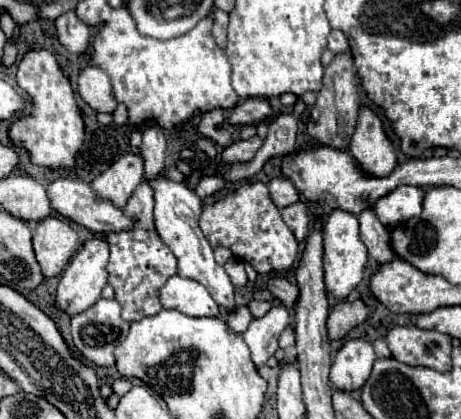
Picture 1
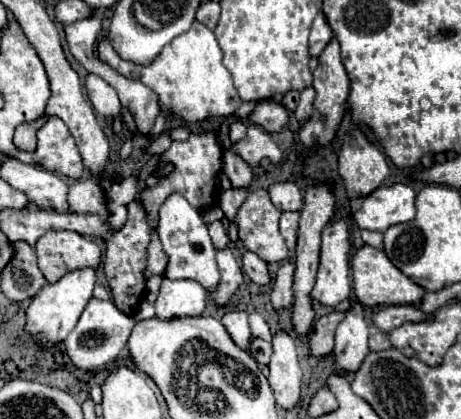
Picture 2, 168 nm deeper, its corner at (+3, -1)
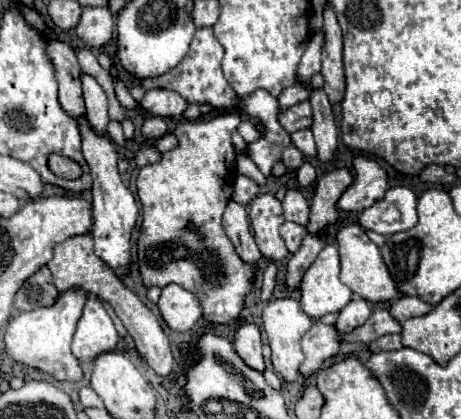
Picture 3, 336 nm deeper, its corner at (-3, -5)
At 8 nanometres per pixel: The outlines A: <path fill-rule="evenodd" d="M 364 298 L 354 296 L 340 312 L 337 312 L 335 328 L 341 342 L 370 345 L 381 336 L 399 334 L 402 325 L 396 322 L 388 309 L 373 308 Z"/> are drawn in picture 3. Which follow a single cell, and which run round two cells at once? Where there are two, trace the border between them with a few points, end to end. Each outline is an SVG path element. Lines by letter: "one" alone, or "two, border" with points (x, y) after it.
A: two, border (374, 308), (363, 323), (349, 331), (339, 333)

